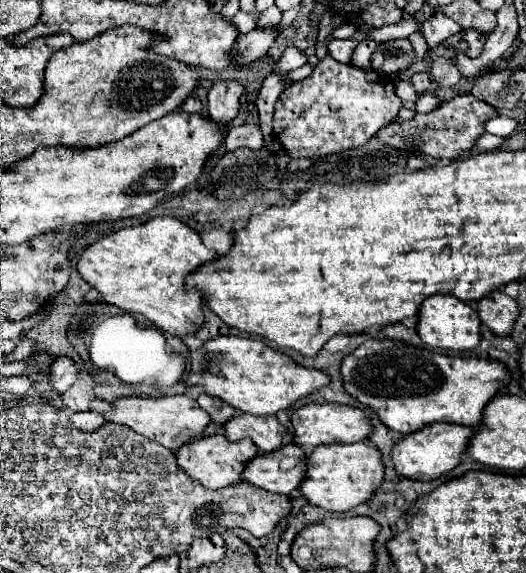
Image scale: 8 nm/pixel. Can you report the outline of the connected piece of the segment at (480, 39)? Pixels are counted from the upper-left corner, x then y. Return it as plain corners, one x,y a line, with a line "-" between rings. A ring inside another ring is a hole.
464,31
460,39
466,41
466,45
468,45
468,49
464,51
464,55
468,55
468,57
478,57
478,55
482,53
482,47
484,47
486,37
480,35
478,31

